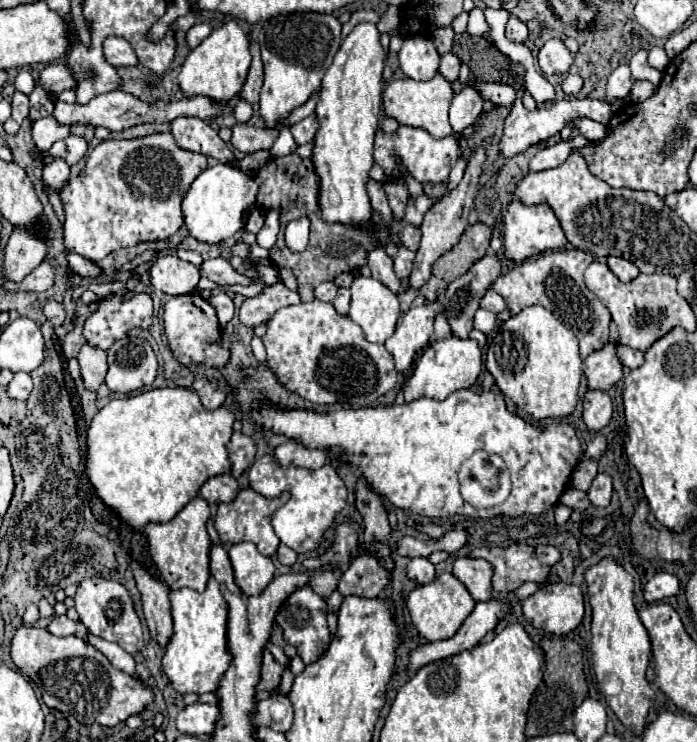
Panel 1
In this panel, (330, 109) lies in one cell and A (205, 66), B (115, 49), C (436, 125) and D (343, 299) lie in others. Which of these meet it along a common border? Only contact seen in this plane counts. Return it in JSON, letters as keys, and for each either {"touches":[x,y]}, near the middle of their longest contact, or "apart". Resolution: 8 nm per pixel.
{"A":"apart","B":"apart","C":{"touches":[381,94]},"D":"apart"}

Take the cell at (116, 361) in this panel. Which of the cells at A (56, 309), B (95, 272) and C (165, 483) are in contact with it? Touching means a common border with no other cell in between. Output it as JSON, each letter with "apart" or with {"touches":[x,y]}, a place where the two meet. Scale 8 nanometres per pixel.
{"A":"apart","B":"apart","C":{"touches":[122,394]}}

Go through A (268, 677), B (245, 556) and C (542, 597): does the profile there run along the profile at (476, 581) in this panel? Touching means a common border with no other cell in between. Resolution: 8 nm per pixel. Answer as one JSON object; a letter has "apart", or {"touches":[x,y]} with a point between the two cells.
{"A":"apart","B":"apart","C":"apart"}

